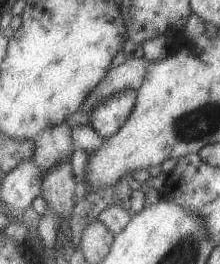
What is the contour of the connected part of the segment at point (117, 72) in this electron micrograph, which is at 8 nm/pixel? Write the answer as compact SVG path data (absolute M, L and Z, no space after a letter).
M147 57L126 58L124 63L109 68L105 77L90 91L90 95L82 106L82 110L89 113L92 107L103 99L121 90L136 90L144 80L150 59Z

